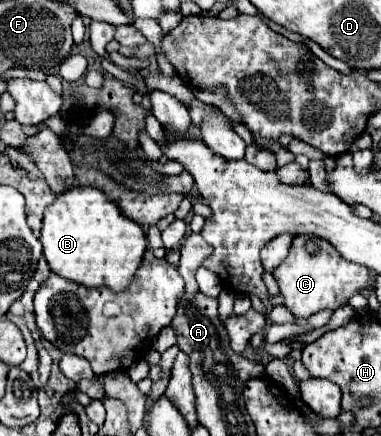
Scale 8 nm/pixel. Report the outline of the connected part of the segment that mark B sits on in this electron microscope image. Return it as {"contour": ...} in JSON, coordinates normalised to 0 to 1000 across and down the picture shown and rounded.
{"contour":[[[194,427],[142,454],[115,486],[105,555],[136,624],[231,661],[278,656],[299,670],[331,665],[383,573],[383,537],[362,509],[325,495],[310,463],[247,427]]]}

